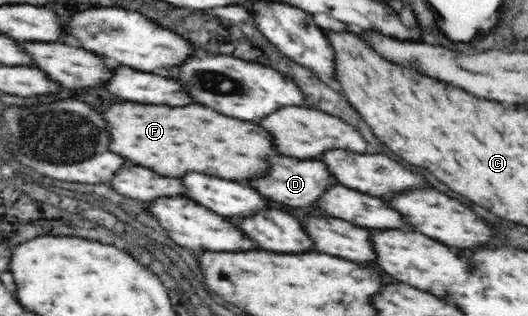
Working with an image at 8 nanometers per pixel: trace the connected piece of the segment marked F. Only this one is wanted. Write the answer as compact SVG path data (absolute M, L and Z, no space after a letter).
M118 102L112 104L106 112L102 112L108 134L110 134L110 150L140 164L160 172L162 176L184 176L186 172L202 172L210 176L218 176L224 180L246 180L252 176L260 176L266 172L266 158L274 152L272 140L264 130L252 122L236 120L224 116L212 108L200 104L188 106L166 106L166 104L136 104L136 102Z

